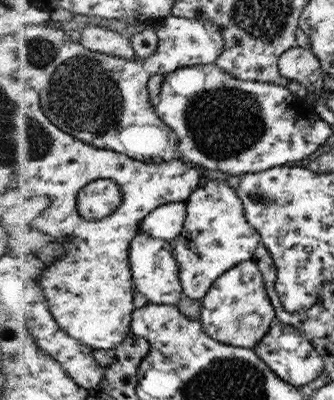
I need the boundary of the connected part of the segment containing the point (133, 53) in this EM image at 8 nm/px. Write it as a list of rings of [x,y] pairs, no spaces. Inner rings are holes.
[[[91,24],[86,25],[81,33],[81,42],[86,48],[129,60],[137,60],[139,57],[131,38],[116,32],[115,28]]]

